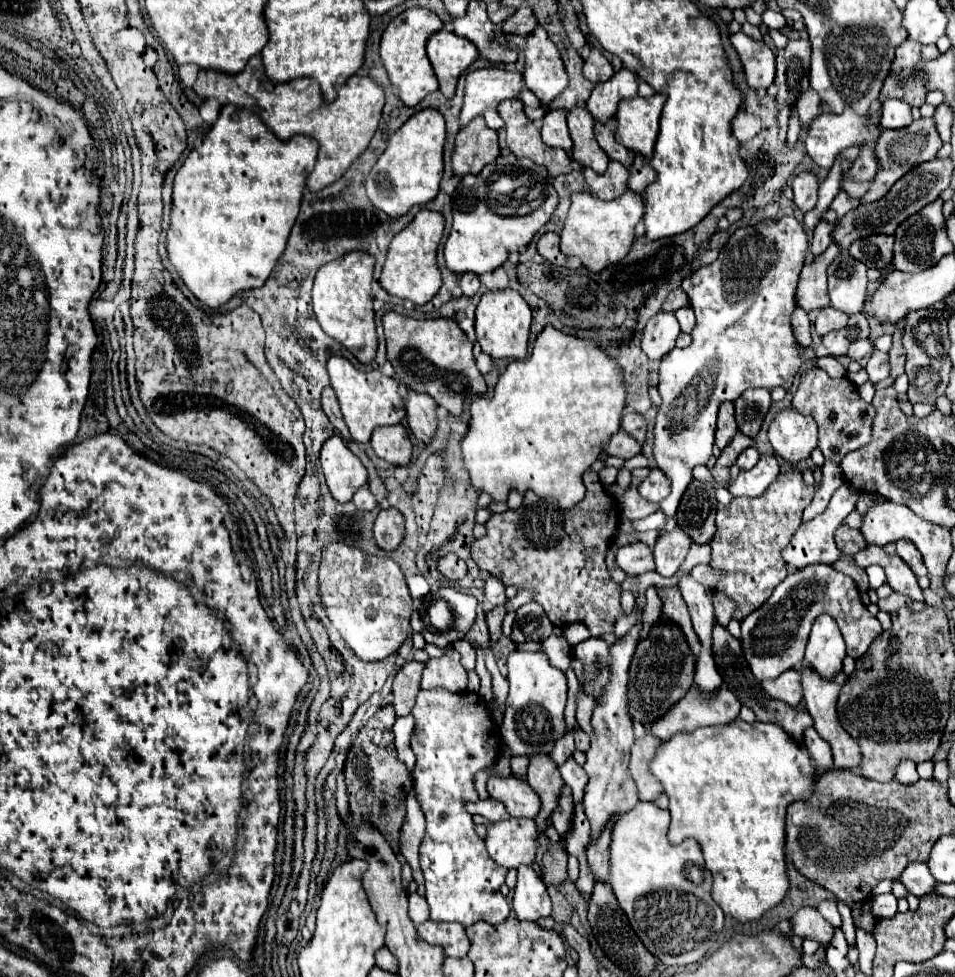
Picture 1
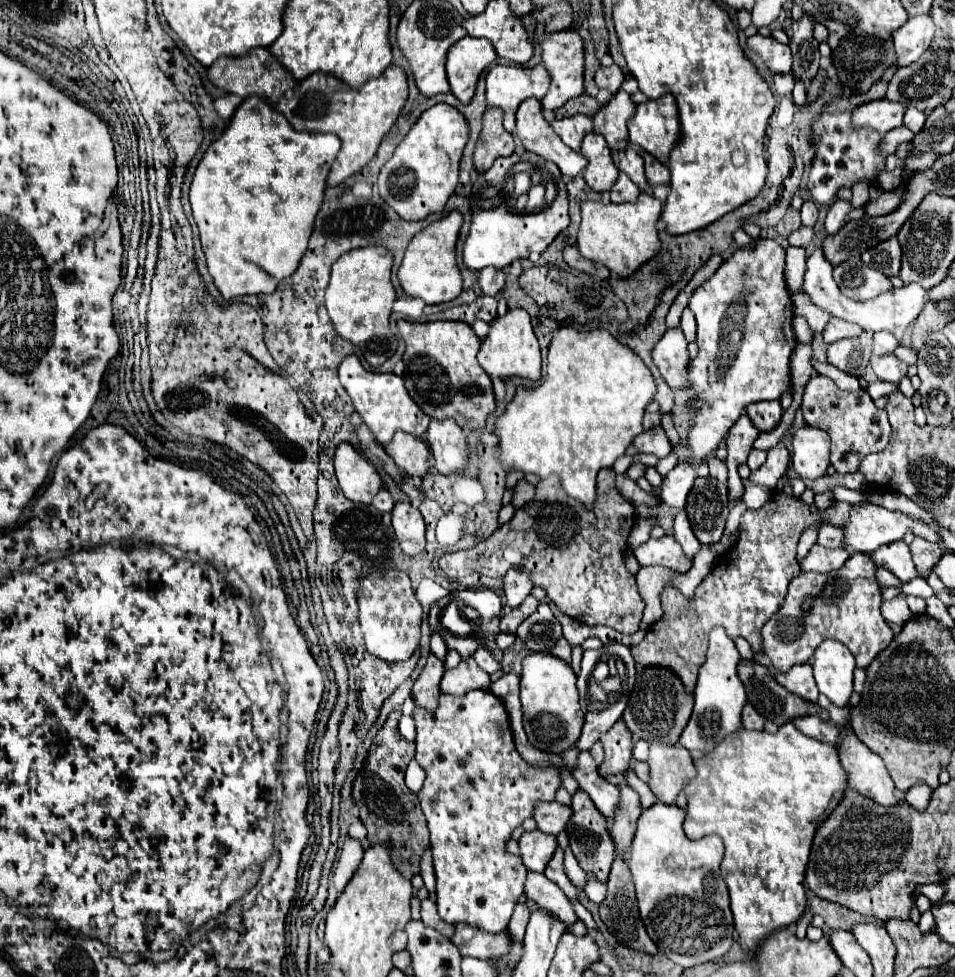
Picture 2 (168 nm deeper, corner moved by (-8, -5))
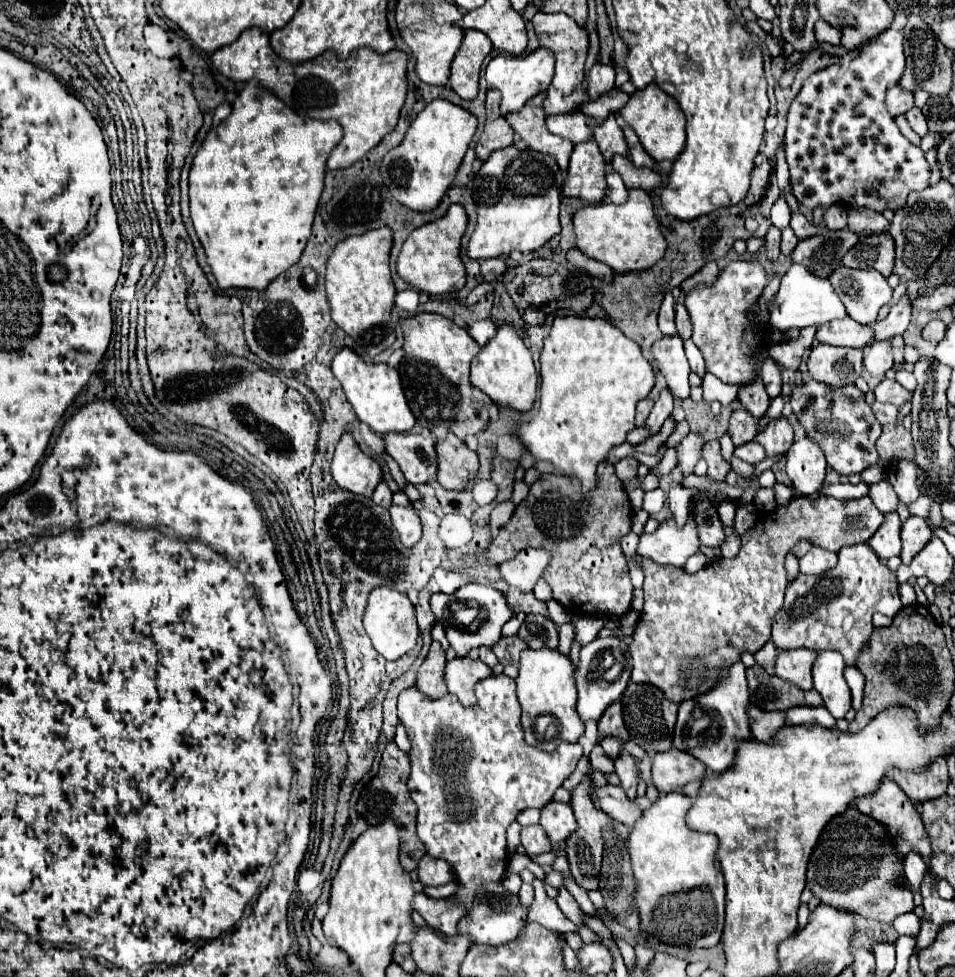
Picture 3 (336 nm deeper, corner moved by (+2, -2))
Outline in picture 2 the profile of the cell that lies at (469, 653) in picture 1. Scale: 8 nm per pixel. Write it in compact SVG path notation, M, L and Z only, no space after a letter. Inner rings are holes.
M477 648L475 654L473 654L473 658L477 660L479 668L481 668L483 672L487 672L487 674L493 674L493 672L497 672L497 670L501 668L501 666L495 662L495 658L491 656L491 652L485 650L485 648Z

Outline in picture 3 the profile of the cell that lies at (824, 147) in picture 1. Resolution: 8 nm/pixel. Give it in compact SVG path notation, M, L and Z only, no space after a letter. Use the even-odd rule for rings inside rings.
M895 85L895 87L891 87L891 89L887 91L887 107L889 107L891 115L901 115L901 113L907 113L913 105L915 105L913 93L903 91L903 87Z

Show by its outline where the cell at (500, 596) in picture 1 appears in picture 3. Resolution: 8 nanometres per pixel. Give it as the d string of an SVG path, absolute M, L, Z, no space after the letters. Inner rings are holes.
M525 549L517 553L511 561L501 563L499 569L507 585L519 587L521 591L533 591L549 561L551 553L547 549Z

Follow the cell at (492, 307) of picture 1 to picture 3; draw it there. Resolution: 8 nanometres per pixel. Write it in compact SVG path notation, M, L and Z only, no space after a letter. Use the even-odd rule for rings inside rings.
M501 325L495 337L481 349L471 363L471 383L487 393L495 405L511 407L517 411L529 411L537 395L537 373L529 349L519 339L515 327Z

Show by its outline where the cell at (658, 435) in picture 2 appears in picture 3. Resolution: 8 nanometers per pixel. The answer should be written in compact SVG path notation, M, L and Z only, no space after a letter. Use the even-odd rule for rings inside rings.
M663 389L661 395L659 395L659 399L655 401L655 407L653 407L651 415L649 415L647 429L649 429L651 433L659 433L663 421L671 415L671 411L673 411L673 395L671 395L671 391Z

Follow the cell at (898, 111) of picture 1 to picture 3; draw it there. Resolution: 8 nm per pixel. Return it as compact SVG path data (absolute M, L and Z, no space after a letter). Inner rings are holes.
M913 107L913 109L911 109L911 111L907 111L905 115L907 115L907 121L909 121L911 129L913 129L919 137L925 137L925 135L929 133L927 119L923 117L923 113L921 113L921 109L919 109L919 107Z

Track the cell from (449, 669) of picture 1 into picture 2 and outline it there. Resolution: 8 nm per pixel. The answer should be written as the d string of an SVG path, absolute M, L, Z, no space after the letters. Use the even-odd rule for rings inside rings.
M465 658L459 662L457 668L453 670L445 670L443 678L441 678L441 692L443 694L455 694L455 696L463 696L469 690L481 690L481 688L489 688L491 680L489 674L485 674L475 658Z

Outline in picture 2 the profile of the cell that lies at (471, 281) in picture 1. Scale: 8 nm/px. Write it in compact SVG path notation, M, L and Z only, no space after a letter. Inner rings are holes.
M483 268L479 272L479 286L483 290L483 294L487 296L495 296L503 290L503 284L505 284L505 274L503 270L497 270L497 268Z

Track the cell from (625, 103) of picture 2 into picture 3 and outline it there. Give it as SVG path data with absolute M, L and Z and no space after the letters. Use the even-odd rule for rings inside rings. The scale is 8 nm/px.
M609 115L609 117L597 127L595 133L593 133L593 137L595 137L595 141L597 141L597 145L599 145L599 149L601 149L601 153L603 153L603 157L605 157L607 163L609 163L615 155L627 157L629 149L627 149L627 143L625 143L625 139L623 139L623 131L621 131L621 127L619 127L617 121L615 121L615 115Z

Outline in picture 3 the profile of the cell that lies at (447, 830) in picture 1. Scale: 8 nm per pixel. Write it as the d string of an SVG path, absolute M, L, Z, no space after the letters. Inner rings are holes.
M491 675L489 679L485 679L485 681L481 681L477 685L477 701L479 703L475 707L463 707L453 695L445 695L443 699L427 699L417 687L405 689L399 695L399 701L397 701L399 721L405 725L405 731L407 731L409 741L411 741L411 753L409 753L409 757L411 757L411 777L409 777L407 787L411 791L411 799L417 803L417 809L419 809L419 813L417 813L417 833L419 833L419 839L425 843L427 855L449 861L449 865L453 869L453 875L455 875L455 881L459 883L459 891L457 891L457 895L453 895L453 899L459 901L459 903L465 903L467 909L471 909L471 903L473 903L477 887L481 887L481 885L485 885L489 881L499 883L501 875L507 869L507 863L509 863L509 853L507 853L507 845L505 845L505 831L507 831L507 827L517 819L517 815L523 809L529 809L529 807L541 809L543 805L547 805L551 801L555 789L561 787L563 781L573 773L573 769L577 767L577 761L583 755L583 749L579 747L579 743L575 743L575 745L573 743L561 743L551 753L547 753L543 749L537 749L537 747L531 747L531 745L525 743L523 729L521 729L521 707L519 707L517 697L515 697L515 679L511 679L507 675Z

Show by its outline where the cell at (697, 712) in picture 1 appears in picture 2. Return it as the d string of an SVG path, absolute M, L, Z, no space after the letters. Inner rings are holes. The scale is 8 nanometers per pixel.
M745 704L741 714L741 726L745 730L763 730L763 722L765 722L763 716L759 716L751 704Z

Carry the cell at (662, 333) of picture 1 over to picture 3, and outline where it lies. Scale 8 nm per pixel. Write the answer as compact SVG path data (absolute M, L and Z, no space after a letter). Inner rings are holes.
M679 335L675 337L663 337L653 345L653 357L659 363L659 371L667 379L669 391L679 397L689 397L689 361L683 351L683 339Z

